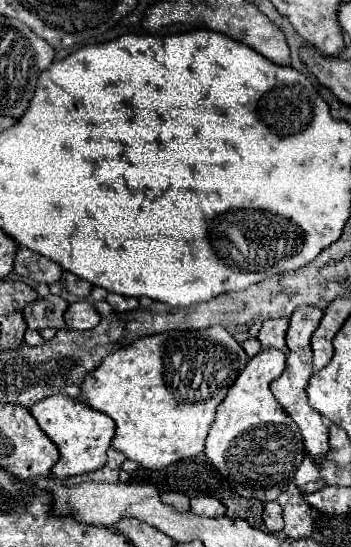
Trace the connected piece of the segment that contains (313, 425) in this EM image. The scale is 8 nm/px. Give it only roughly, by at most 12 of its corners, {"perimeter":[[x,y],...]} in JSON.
{"perimeter":[[320,307],[290,317],[286,371],[270,385],[302,431],[312,459],[328,453],[328,427],[308,403],[310,337]]}

